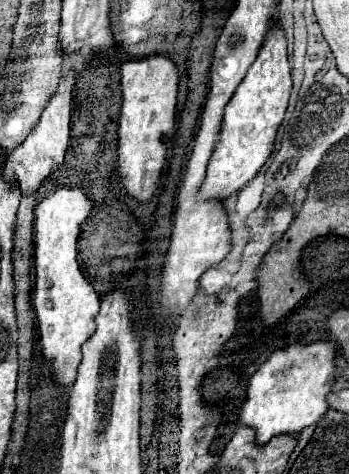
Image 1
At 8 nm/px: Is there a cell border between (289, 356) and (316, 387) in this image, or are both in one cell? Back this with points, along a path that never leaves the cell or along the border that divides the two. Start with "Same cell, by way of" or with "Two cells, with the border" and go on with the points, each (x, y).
Same cell, by way of (313, 374)

